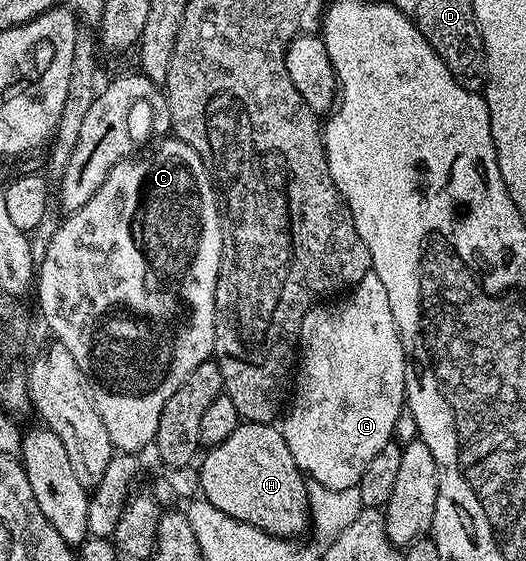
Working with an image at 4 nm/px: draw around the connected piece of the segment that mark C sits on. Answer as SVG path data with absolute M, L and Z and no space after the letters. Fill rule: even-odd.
M170 139L163 141L148 157L132 155L119 161L113 171L97 187L97 195L85 203L76 213L66 214L62 218L56 234L45 254L45 259L37 264L37 291L39 287L39 309L43 312L43 321L51 328L56 342L73 355L73 363L85 375L91 384L91 394L97 403L97 411L101 415L101 423L105 423L105 431L109 431L109 439L116 450L134 454L135 449L143 449L152 444L157 435L157 423L161 423L161 411L165 411L165 403L173 399L173 391L185 383L185 375L193 371L203 361L212 360L215 352L215 292L219 268L223 258L223 222L221 205L217 200L217 190L211 180L201 155L193 151L184 141Z

